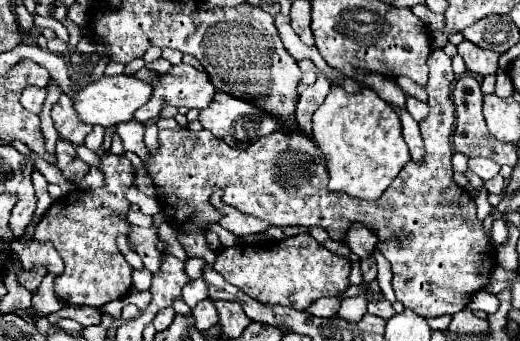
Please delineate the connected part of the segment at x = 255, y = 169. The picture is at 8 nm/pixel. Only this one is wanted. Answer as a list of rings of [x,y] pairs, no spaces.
[[[434,49],[428,57],[428,67],[430,79],[426,85],[426,93],[430,113],[420,123],[420,131],[426,145],[424,163],[416,165],[414,161],[410,161],[398,173],[392,185],[384,191],[384,197],[376,199],[374,203],[368,203],[356,201],[346,193],[332,193],[326,187],[328,169],[324,165],[324,153],[320,153],[320,145],[316,145],[316,139],[304,133],[298,125],[292,137],[284,137],[284,133],[274,131],[266,137],[260,137],[248,149],[232,149],[228,147],[228,143],[220,141],[218,137],[212,137],[212,133],[208,133],[206,129],[162,129],[158,135],[160,149],[152,151],[152,157],[146,161],[146,169],[156,183],[156,195],[168,215],[168,223],[182,231],[200,231],[206,227],[206,223],[218,221],[218,213],[210,205],[210,195],[214,189],[222,189],[222,201],[240,209],[242,213],[254,215],[276,227],[324,227],[334,241],[342,241],[348,227],[354,221],[360,221],[366,227],[376,229],[376,235],[380,239],[378,249],[392,265],[394,293],[396,299],[404,303],[404,307],[410,307],[424,317],[438,317],[444,313],[454,315],[462,311],[468,305],[470,297],[484,285],[488,285],[488,277],[492,273],[492,267],[496,265],[496,255],[482,231],[482,223],[476,219],[474,199],[452,181],[450,135],[454,129],[454,105],[450,99],[450,83],[454,81],[454,71],[450,57],[442,49]]]

